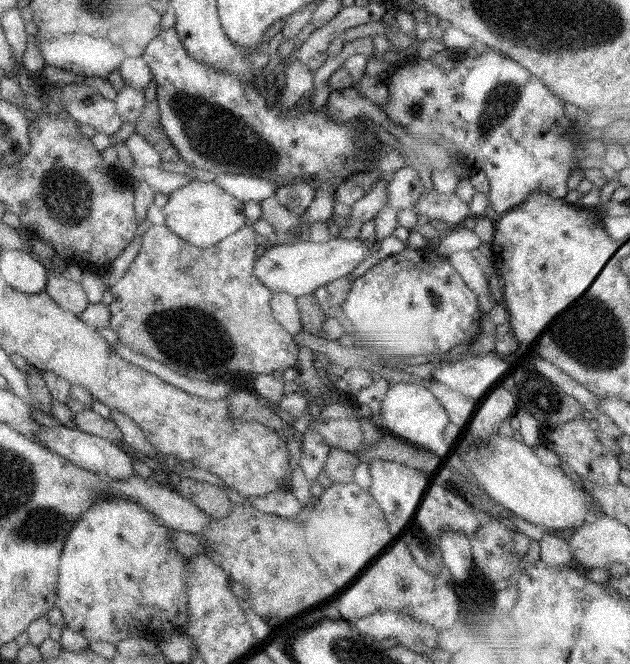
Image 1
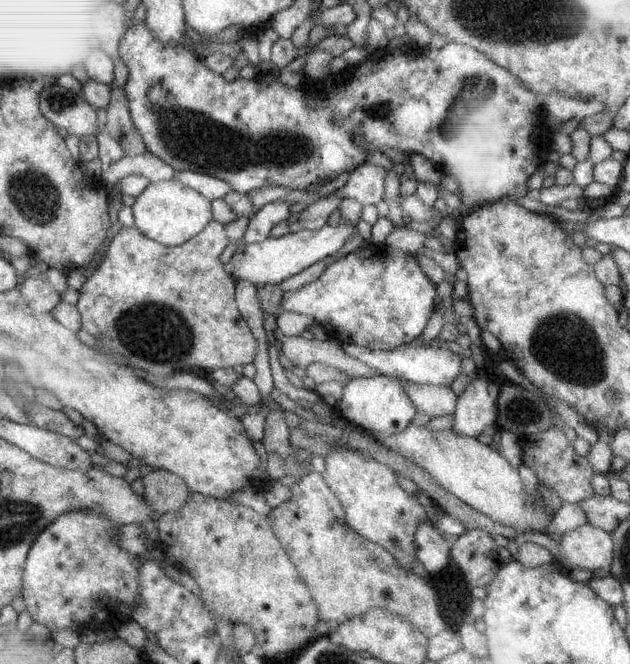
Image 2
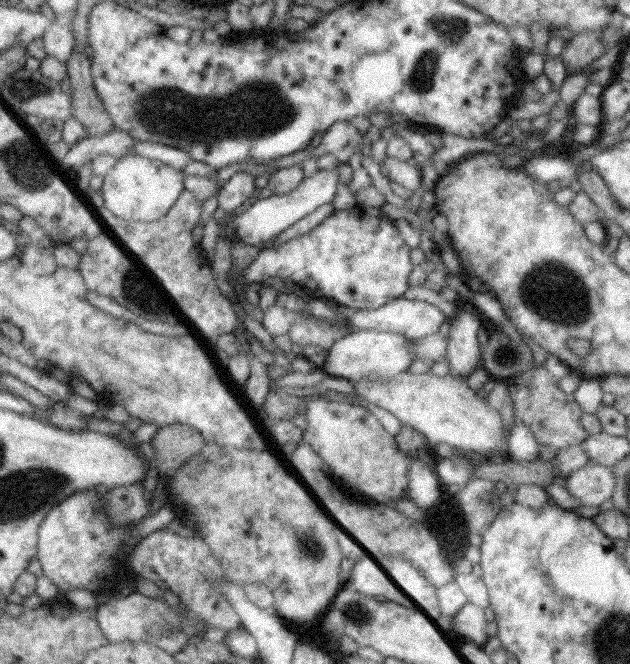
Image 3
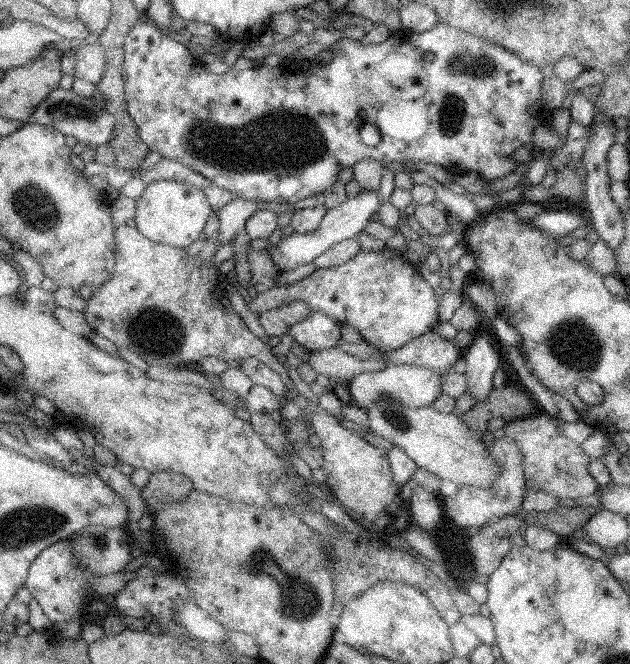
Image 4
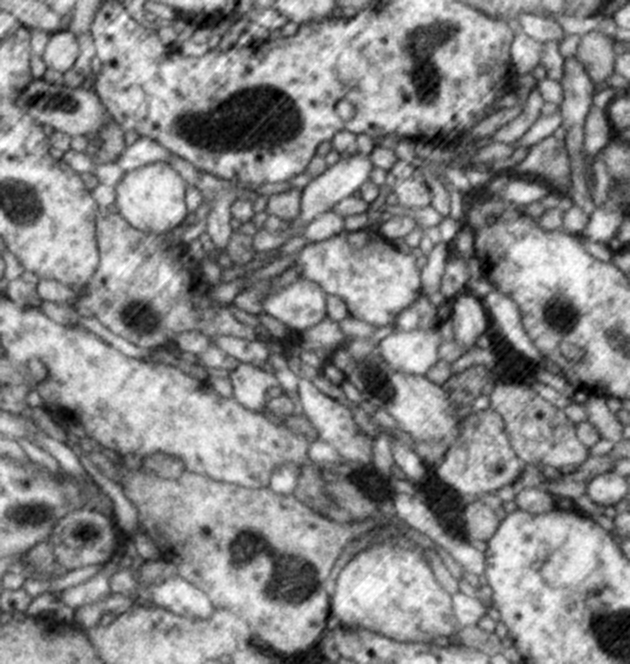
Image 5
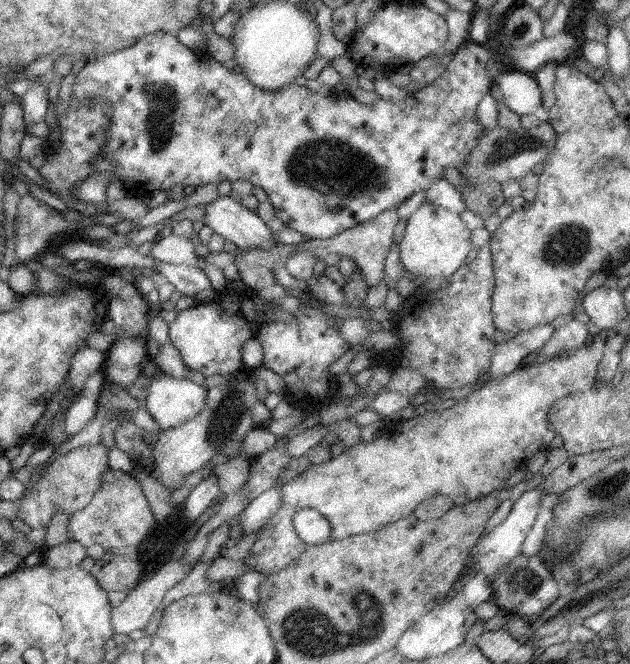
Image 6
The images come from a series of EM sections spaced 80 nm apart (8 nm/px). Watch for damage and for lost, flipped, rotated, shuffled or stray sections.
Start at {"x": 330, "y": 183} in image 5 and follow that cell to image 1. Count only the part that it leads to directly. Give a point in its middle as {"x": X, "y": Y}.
{"x": 298, "y": 269}

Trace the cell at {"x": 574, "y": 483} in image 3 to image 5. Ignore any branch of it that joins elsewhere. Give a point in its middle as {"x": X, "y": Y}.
{"x": 607, "y": 490}

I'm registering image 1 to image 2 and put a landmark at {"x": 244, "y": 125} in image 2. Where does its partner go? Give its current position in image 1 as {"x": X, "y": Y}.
{"x": 274, "y": 127}

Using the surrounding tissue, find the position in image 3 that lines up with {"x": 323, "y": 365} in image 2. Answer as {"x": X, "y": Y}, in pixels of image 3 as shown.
{"x": 307, "y": 328}

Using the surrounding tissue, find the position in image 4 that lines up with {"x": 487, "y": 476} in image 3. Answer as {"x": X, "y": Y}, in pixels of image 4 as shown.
{"x": 499, "y": 520}

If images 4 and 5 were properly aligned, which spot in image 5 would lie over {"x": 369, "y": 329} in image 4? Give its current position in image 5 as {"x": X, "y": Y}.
{"x": 354, "y": 303}

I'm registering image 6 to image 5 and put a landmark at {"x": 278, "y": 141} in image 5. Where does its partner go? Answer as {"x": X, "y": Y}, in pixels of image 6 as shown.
{"x": 307, "y": 190}

